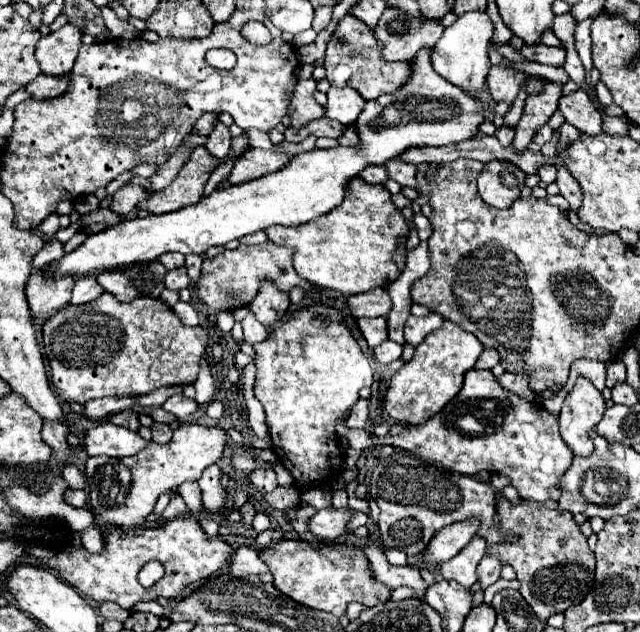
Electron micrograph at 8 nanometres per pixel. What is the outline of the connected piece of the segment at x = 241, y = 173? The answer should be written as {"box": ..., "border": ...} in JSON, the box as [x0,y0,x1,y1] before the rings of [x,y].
{"box":[227,148,289,184],"border":[[[249,148],[243,156],[239,156],[235,160],[235,166],[233,166],[231,174],[227,176],[227,180],[231,184],[241,184],[241,182],[265,176],[269,172],[275,172],[275,170],[283,168],[287,158],[289,156],[279,156],[279,152],[275,152],[275,150]]]}

